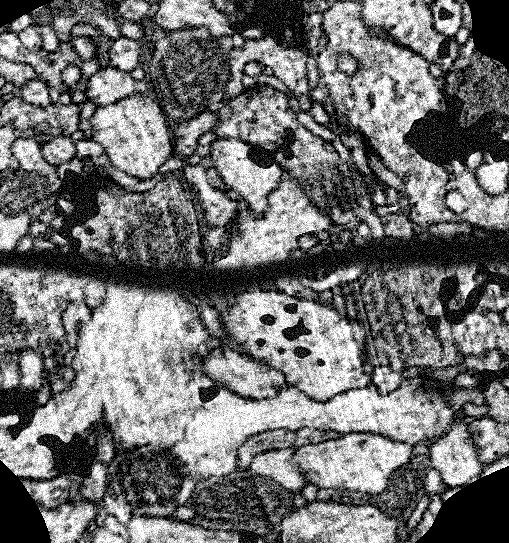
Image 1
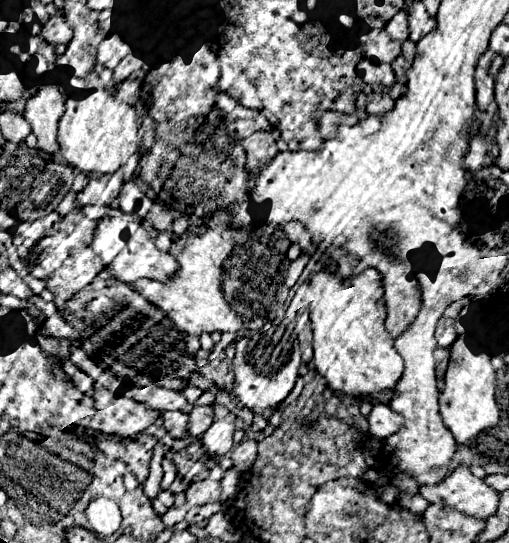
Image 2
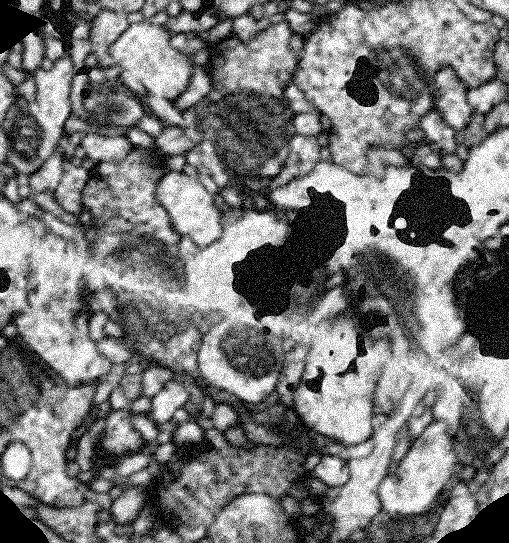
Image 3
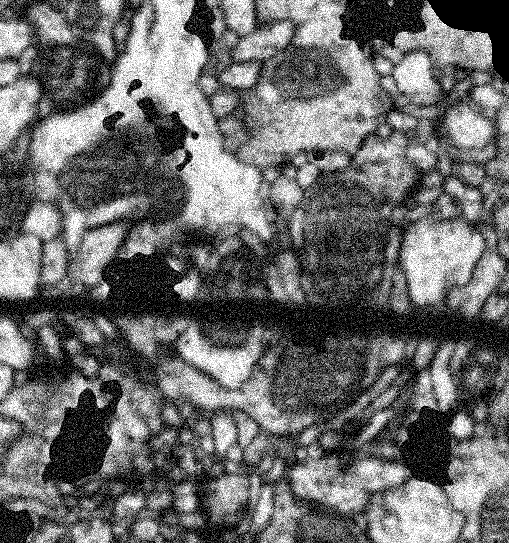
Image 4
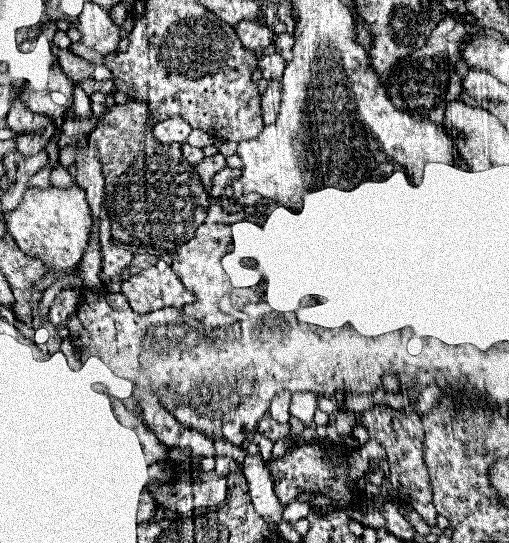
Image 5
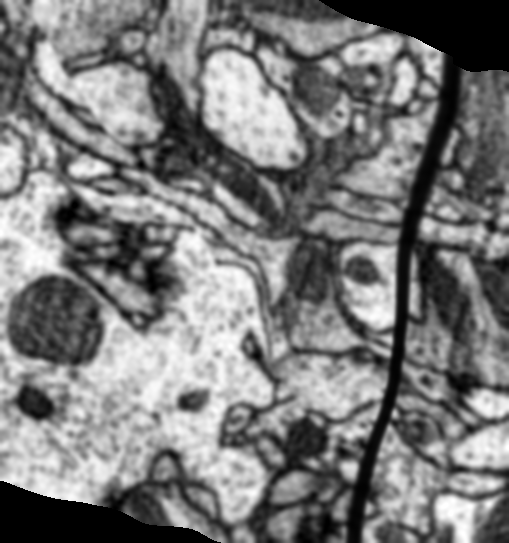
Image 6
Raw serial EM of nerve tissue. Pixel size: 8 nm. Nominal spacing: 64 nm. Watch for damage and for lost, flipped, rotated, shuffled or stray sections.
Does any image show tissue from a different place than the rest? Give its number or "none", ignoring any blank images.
6

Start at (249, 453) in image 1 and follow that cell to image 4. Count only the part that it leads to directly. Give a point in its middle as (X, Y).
(54, 257)

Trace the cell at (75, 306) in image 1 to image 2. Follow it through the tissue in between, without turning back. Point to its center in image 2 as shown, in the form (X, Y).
(328, 122)

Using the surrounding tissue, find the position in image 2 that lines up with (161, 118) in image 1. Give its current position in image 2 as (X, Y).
(79, 160)

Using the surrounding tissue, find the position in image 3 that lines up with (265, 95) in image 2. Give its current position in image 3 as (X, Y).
(329, 100)

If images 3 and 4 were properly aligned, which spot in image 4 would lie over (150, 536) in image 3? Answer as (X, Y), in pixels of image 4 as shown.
(134, 503)

